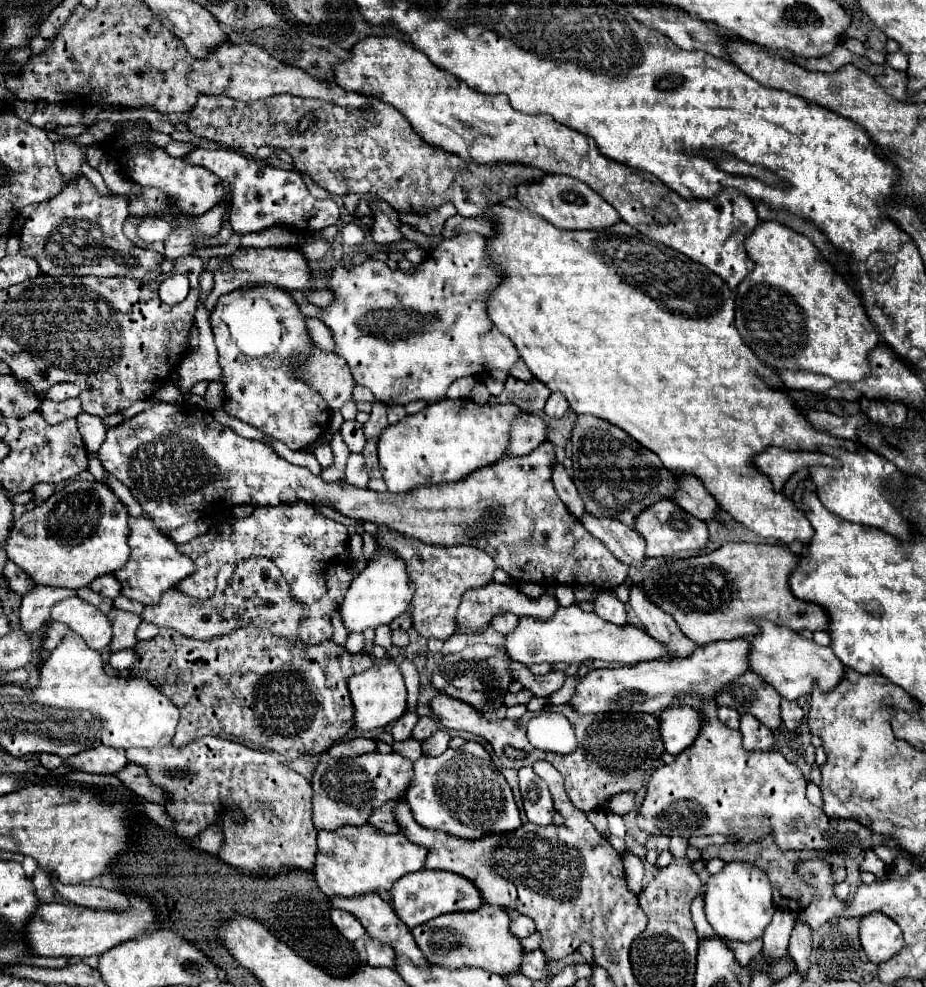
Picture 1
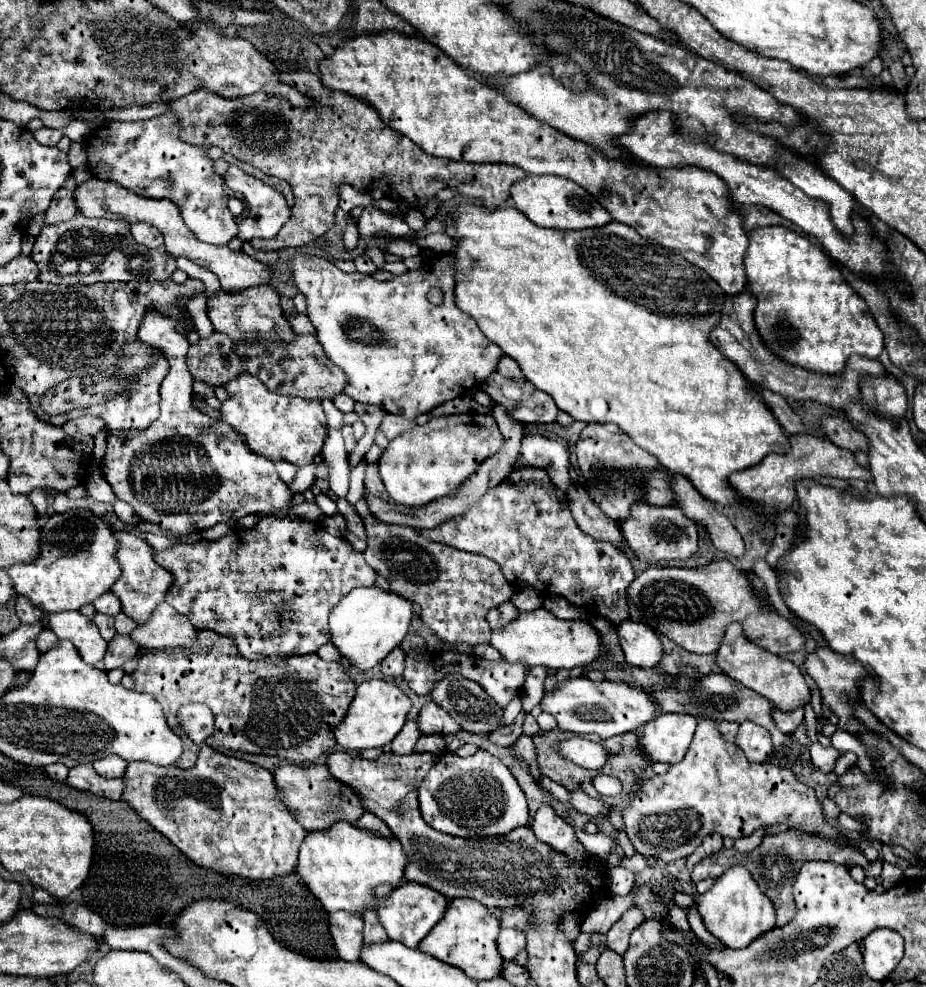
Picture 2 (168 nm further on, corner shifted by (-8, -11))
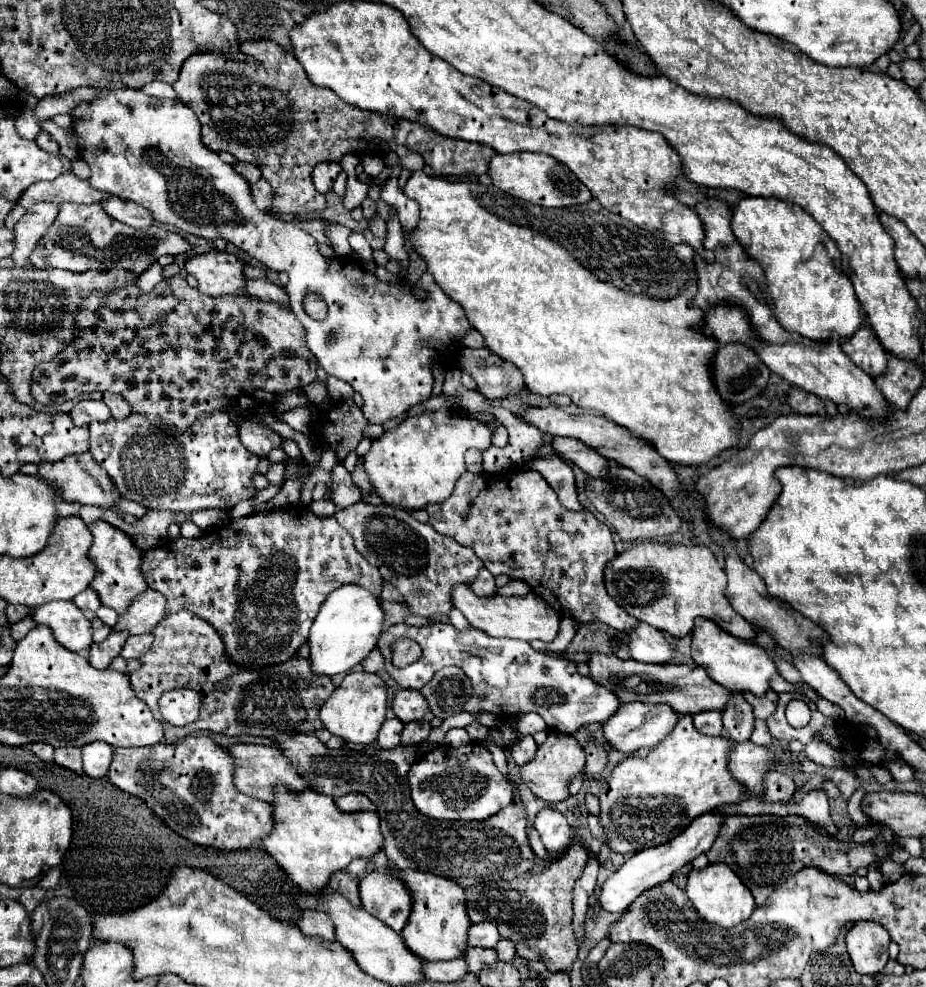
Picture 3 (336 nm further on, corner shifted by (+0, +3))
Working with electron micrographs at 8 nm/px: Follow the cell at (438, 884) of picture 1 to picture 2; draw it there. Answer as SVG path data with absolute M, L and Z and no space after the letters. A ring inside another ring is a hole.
M405 882L403 886L393 888L393 892L385 900L377 902L377 916L391 940L407 944L407 948L417 948L417 944L427 936L427 932L443 918L449 904L451 900L447 896L435 892L429 886Z

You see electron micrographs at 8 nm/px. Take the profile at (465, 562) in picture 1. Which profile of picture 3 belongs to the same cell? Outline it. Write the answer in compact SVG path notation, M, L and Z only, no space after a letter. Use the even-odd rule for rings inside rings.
M357 502L335 512L337 522L349 530L361 556L379 568L385 582L391 582L401 594L409 614L415 616L447 616L451 606L451 588L455 584L471 584L483 562L471 548L441 536L429 524L417 522L409 512L391 506L371 506Z

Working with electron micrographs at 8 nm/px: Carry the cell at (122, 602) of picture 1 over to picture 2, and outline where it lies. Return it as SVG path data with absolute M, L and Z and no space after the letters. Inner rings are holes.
M123 612L119 616L115 616L115 628L119 634L131 634L135 630L135 626L137 626L137 622L129 620L129 616Z

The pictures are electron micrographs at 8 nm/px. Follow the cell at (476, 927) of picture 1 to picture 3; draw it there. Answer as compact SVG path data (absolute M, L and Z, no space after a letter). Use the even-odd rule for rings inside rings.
M387 866L409 890L411 894L411 914L401 930L405 946L415 952L421 960L455 960L463 956L467 930L471 926L465 910L465 894L463 888L447 878L419 872L419 870L397 870L395 866Z

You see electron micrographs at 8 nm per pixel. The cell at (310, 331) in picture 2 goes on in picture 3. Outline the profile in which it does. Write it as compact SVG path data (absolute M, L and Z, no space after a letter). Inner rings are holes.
M249 278L245 282L245 292L253 294L257 298L263 298L263 300L271 300L271 302L279 302L283 306L289 306L285 290L279 288L279 286L275 286L273 282L269 282L265 278Z

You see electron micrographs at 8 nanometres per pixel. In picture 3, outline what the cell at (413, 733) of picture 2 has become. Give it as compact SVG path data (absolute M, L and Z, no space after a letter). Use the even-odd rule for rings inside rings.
M389 718L383 722L379 736L377 736L377 744L383 750L391 750L395 746L399 746L401 742L401 730L403 730L403 722L399 722L397 718Z

